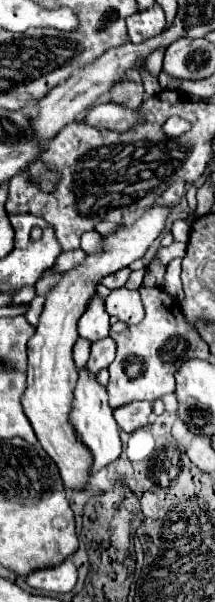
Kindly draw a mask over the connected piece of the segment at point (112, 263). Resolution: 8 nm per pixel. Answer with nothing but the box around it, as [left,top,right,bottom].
[21,205,171,489]

